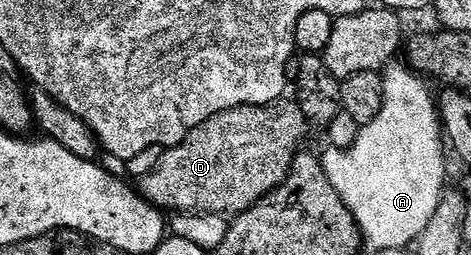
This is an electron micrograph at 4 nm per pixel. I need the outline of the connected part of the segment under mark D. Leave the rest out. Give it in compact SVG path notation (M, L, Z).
M280 98L273 104L261 106L230 108L221 114L213 114L213 118L201 122L201 126L191 131L180 144L164 151L154 171L138 181L138 191L160 210L179 208L175 210L180 213L224 218L240 216L287 181L293 162L304 147L303 139L309 133L307 119L299 103L294 99L287 99Z

